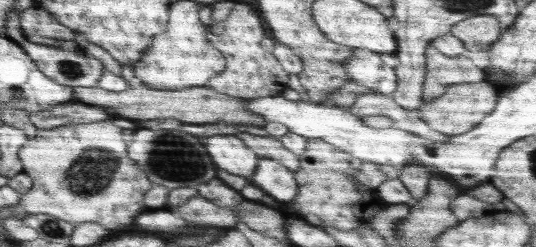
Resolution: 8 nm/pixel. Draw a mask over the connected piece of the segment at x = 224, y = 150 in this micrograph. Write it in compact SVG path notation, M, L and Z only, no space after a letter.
M233 135L205 137L203 143L215 165L229 173L249 177L257 167L257 155Z

